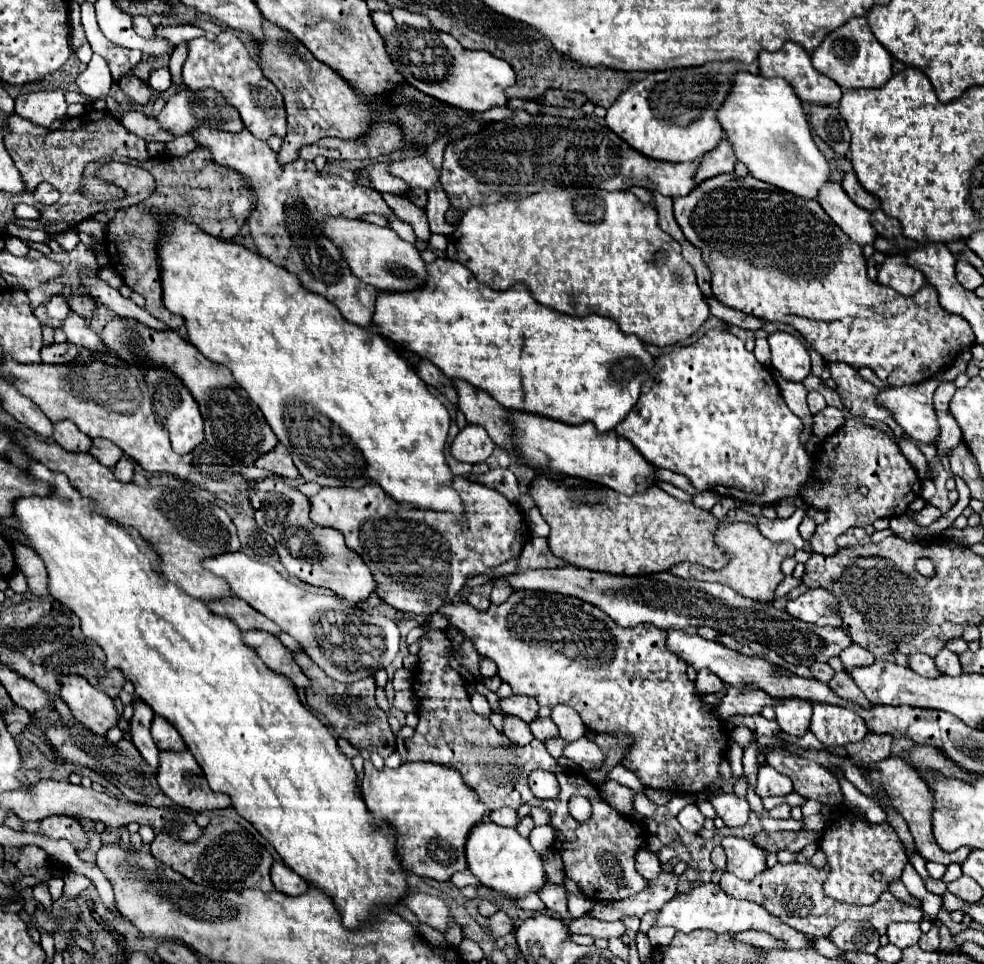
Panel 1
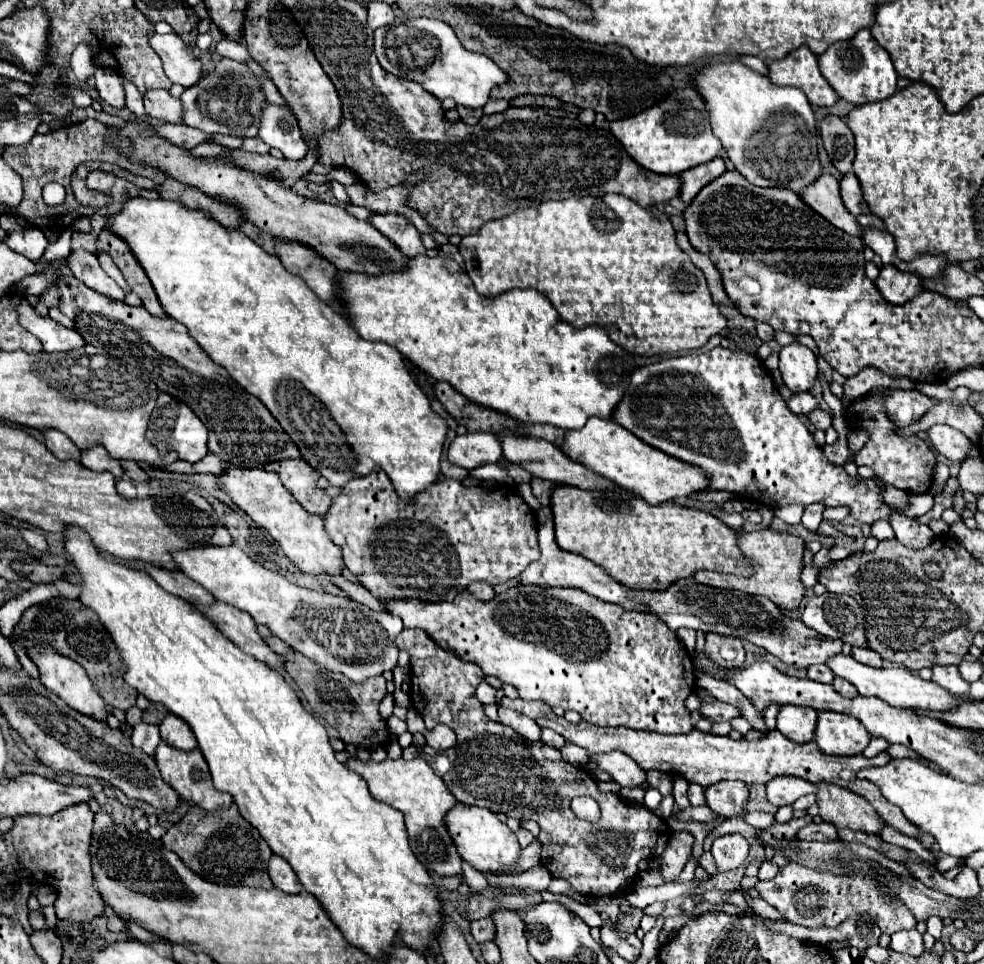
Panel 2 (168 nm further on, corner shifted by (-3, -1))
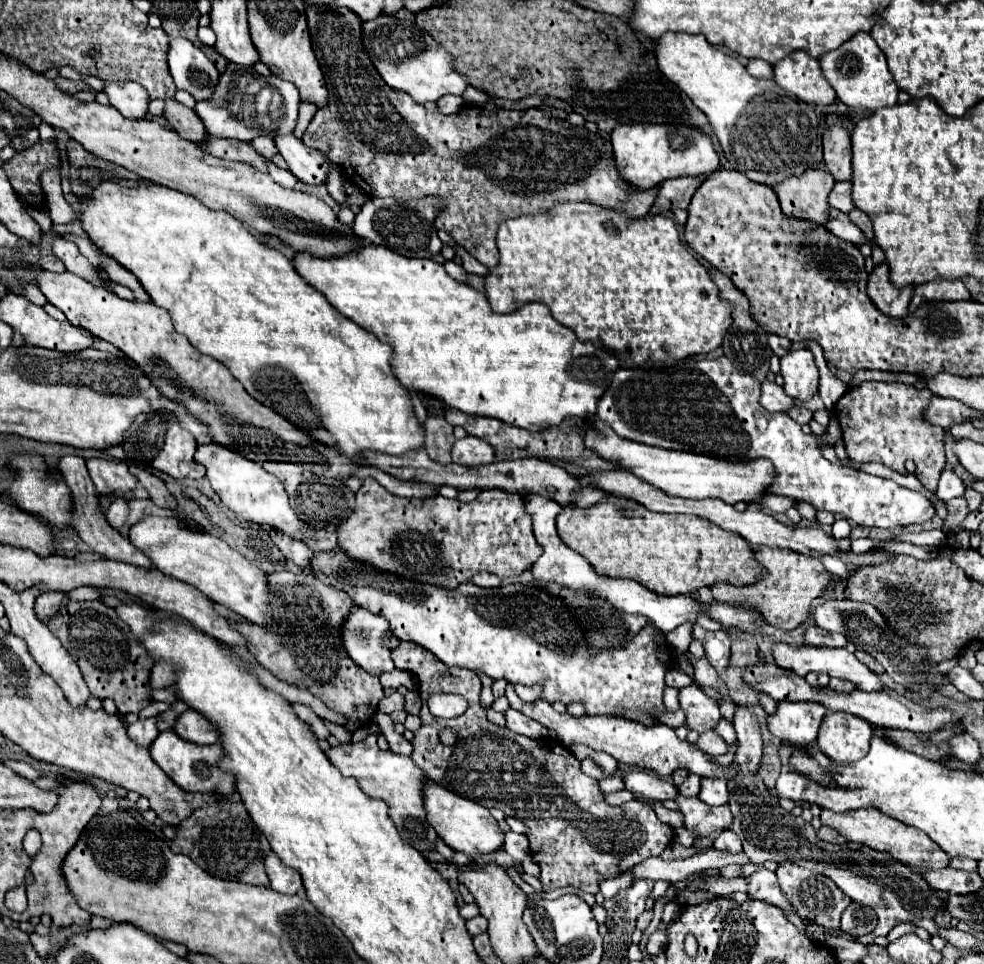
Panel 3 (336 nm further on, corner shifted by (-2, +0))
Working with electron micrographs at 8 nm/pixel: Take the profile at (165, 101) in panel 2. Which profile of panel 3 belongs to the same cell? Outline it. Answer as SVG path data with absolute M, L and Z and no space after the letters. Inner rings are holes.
M176 99L166 101L166 121L174 127L174 131L196 145L202 145L210 135L206 133L206 127L202 119L188 107L180 105Z

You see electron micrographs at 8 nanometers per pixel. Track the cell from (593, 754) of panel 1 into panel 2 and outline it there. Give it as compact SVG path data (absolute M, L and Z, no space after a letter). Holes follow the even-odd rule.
M601 752L589 756L589 762L593 762L599 770L609 772L617 784L621 786L641 786L645 782L645 772L623 752Z

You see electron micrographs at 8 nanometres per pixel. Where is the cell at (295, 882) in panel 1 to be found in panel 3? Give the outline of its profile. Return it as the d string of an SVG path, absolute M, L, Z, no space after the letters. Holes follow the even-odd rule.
M270 853L266 857L266 873L270 877L270 887L278 893L286 895L298 895L302 891L302 877L296 869L284 865L276 853Z

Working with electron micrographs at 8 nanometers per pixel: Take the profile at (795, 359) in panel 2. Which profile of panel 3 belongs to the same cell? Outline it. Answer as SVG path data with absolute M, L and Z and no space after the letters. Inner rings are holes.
M808 349L790 351L780 359L784 391L798 399L810 401L818 393L818 367L814 363L814 355Z

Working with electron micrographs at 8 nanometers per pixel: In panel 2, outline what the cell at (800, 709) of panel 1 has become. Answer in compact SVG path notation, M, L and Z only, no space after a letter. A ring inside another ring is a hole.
M787 704L787 708L779 710L777 730L789 740L797 740L799 744L803 744L814 738L817 717L818 711L813 708Z

